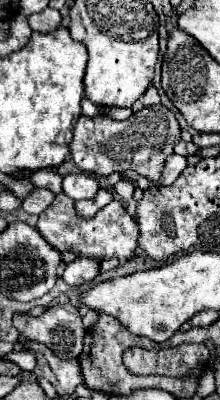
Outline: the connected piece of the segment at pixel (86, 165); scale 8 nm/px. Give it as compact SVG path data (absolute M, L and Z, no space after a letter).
M158 104L140 112L134 112L128 120L116 122L108 116L86 118L80 116L74 126L74 138L70 142L70 156L74 164L92 176L110 176L114 170L134 170L150 182L158 182L166 164L166 158L174 154L174 144L180 142L180 124L174 114Z

